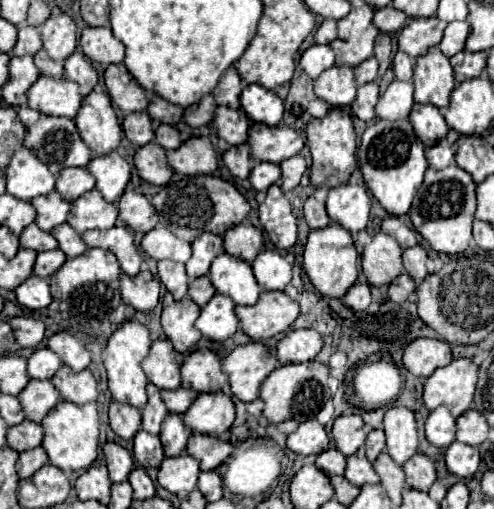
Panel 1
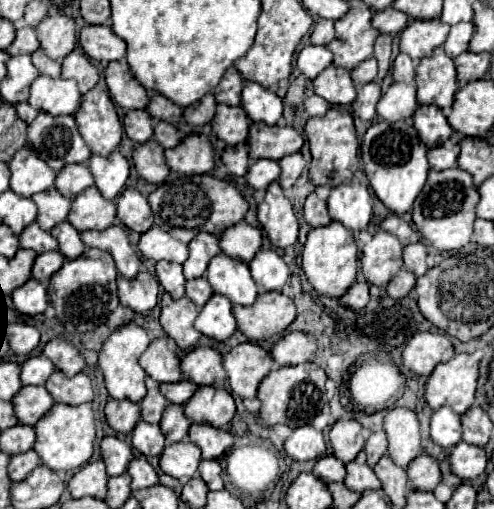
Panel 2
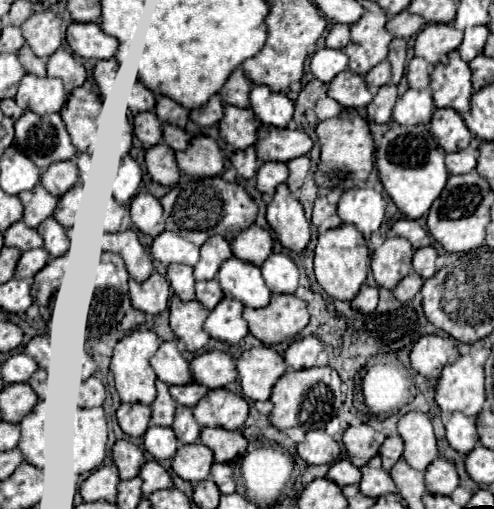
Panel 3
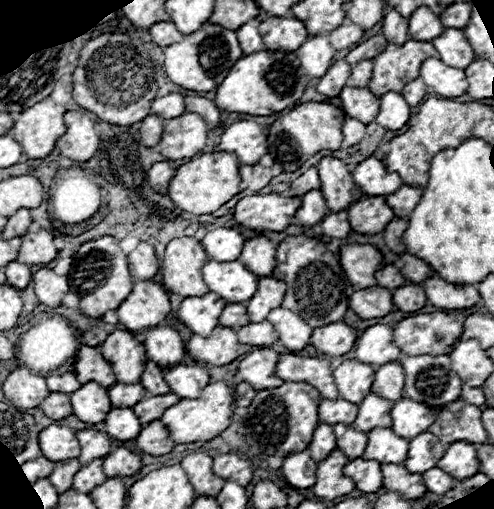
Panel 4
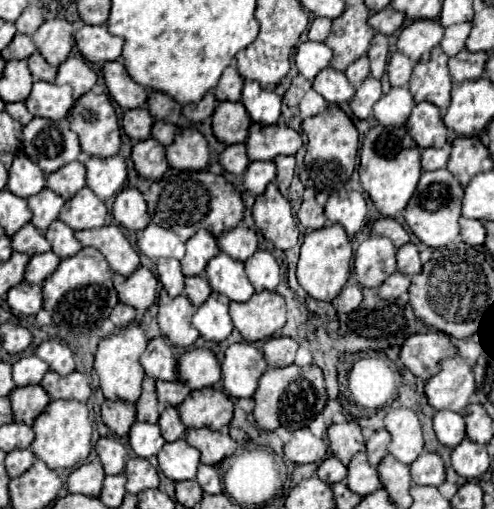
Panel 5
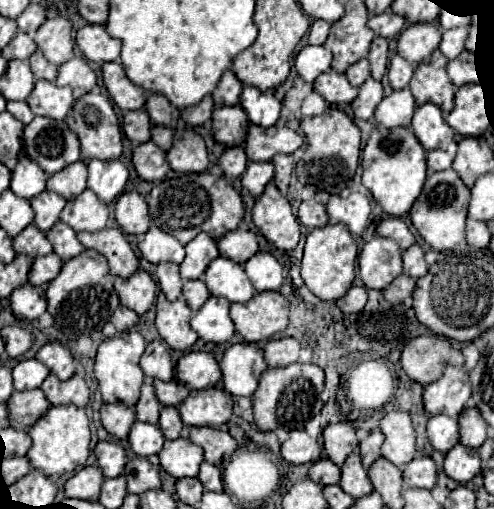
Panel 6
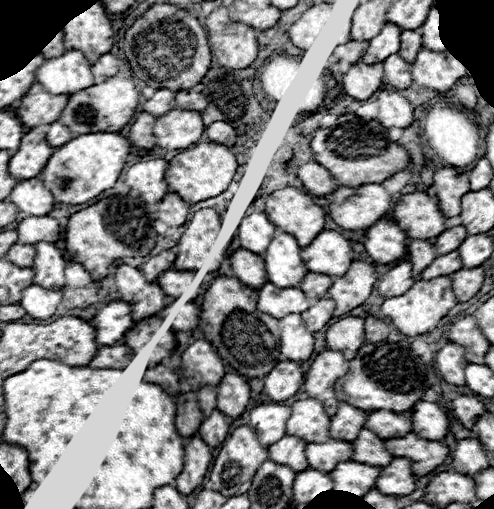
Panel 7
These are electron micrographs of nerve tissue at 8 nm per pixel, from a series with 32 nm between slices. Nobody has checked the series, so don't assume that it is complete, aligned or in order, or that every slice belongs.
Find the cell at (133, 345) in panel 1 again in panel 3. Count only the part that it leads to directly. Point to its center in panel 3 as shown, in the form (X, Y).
(131, 364)

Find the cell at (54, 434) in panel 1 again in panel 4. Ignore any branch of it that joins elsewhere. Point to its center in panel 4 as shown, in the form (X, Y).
(159, 499)

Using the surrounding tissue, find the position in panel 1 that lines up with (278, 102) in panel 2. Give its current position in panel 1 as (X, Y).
(279, 104)

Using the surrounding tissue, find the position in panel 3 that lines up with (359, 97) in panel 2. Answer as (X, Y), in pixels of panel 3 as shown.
(374, 100)

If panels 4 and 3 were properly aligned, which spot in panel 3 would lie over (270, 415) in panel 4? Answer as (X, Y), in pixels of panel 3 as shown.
(105, 305)

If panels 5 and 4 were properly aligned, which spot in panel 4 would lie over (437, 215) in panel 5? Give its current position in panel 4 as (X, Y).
(196, 60)

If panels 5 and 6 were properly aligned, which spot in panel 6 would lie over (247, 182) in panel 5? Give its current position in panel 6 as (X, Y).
(247, 183)

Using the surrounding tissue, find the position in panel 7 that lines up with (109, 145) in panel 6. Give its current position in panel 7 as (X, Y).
(242, 441)

